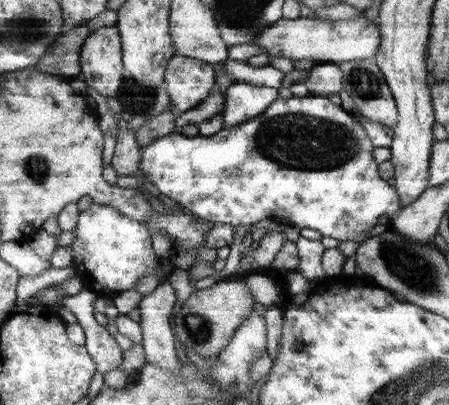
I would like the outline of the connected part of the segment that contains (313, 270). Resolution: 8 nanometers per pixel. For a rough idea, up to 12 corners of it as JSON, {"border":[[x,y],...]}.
{"border":[[296,240],[296,270],[309,281],[323,282],[321,265],[326,249],[320,240]]}

